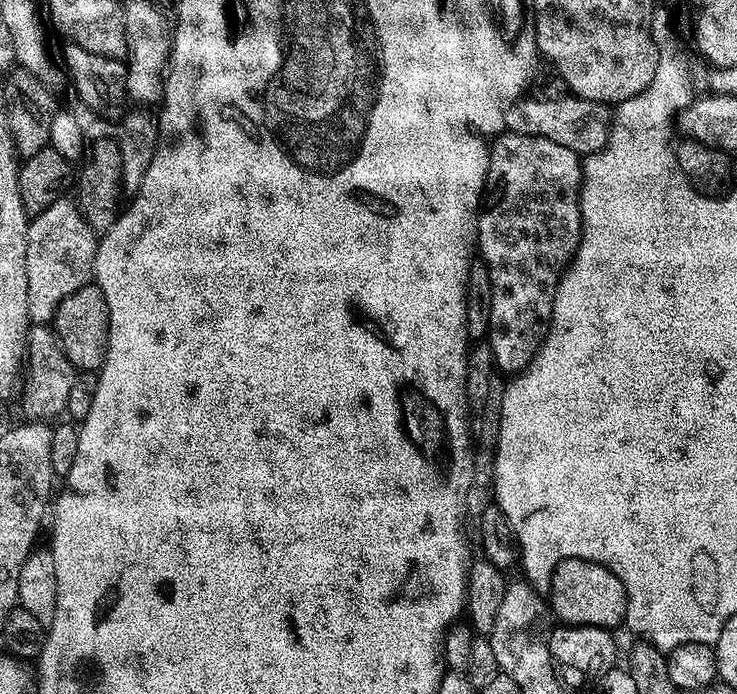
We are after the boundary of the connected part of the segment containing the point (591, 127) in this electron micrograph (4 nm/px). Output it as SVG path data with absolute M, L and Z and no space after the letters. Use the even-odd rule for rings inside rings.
M532 94L517 100L504 112L503 125L507 131L523 136L550 138L550 142L558 142L558 146L566 146L566 150L574 150L580 153L581 157L587 158L608 147L609 125L604 125L603 118L595 111L599 112L592 101L584 100L580 96L569 94L557 100L542 102Z

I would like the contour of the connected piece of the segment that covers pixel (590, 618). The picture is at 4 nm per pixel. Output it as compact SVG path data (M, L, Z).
M570 558L558 562L552 575L550 589L550 612L561 625L578 628L606 628L616 630L624 624L624 615L628 609L626 590L622 582L610 570L593 560Z

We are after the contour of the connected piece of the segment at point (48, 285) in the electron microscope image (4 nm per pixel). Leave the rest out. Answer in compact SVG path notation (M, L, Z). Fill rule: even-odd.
M75 199L54 202L54 206L31 217L26 242L26 286L28 319L33 325L47 325L63 300L70 298L74 290L90 283L94 276L92 267L97 243L97 233L82 218Z

